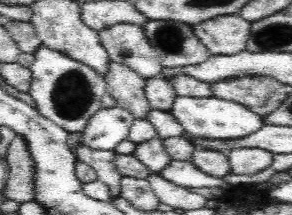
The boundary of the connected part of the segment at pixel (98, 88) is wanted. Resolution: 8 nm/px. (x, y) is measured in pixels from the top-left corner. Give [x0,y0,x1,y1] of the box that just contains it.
[28,44,107,133]

